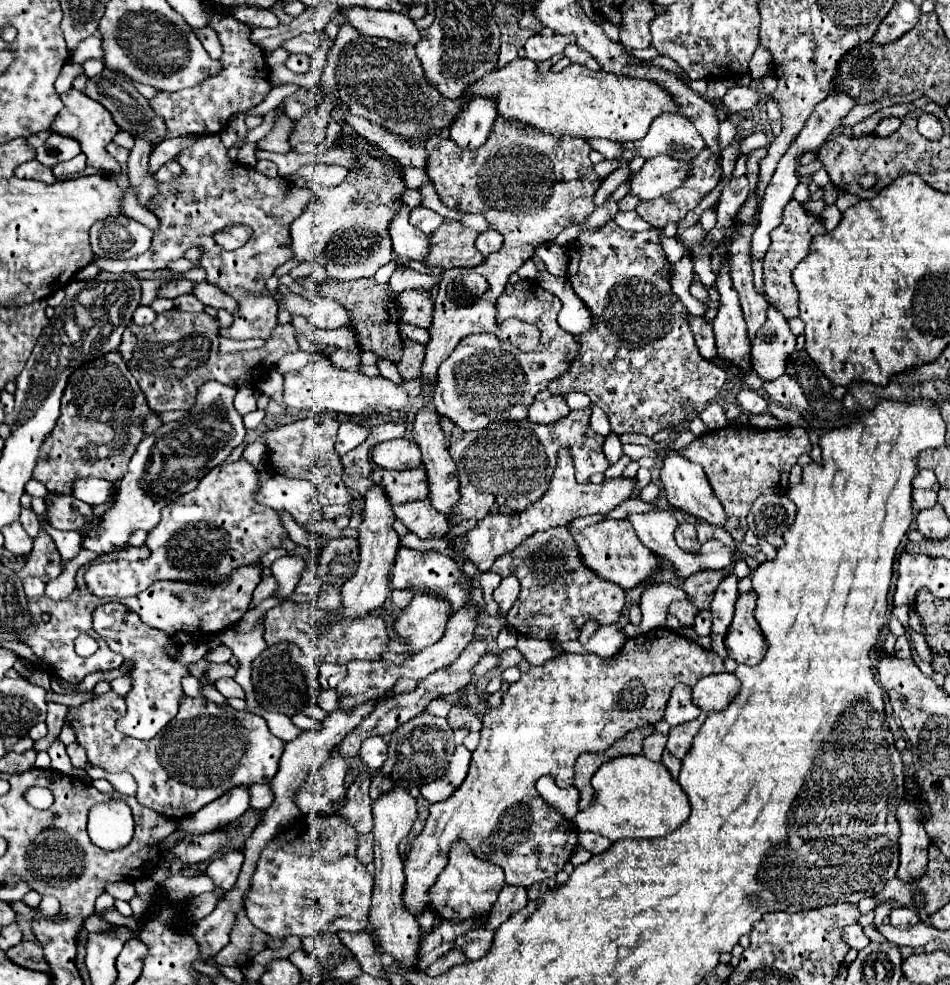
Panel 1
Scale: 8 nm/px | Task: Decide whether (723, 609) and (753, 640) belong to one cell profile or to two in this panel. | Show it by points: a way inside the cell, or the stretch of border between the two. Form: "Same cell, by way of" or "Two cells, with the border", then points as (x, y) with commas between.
Two cells, with the border (729, 657), (725, 636), (733, 621), (735, 604), (739, 594)

